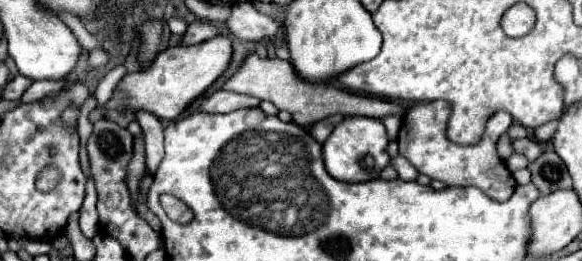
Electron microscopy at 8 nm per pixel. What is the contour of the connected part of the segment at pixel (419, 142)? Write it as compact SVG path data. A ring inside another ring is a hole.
M445 100L423 102L423 104L411 106L405 112L403 124L399 130L399 138L397 138L399 154L405 156L419 170L419 174L429 176L431 180L441 180L447 186L477 186L493 200L499 200L499 202L509 200L513 190L517 188L517 182L513 174L507 170L505 162L497 154L497 140L513 124L513 118L507 112L493 114L487 122L487 130L481 142L473 146L461 146L447 140L445 136L449 114L451 114L451 106Z

